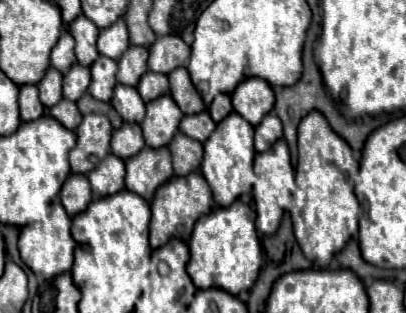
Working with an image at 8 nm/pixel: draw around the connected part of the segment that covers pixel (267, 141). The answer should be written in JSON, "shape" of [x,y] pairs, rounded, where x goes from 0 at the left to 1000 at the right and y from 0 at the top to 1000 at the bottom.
{"shape":[[[663,358],[663,371],[653,371],[653,383],[643,383],[643,396],[628,409],[628,479],[658,486],[687,441],[697,441],[692,383],[677,358]]]}

